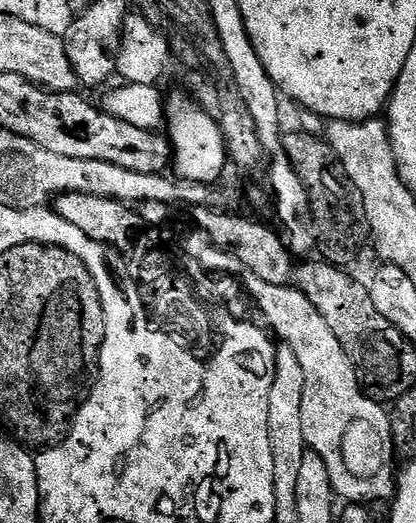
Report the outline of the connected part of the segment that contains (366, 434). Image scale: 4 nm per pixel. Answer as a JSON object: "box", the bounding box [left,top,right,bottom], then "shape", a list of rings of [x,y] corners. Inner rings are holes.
{"box":[245,274,397,504],"shape":[[[247,274],[245,280],[246,293],[247,290],[251,293],[260,312],[267,317],[266,325],[273,331],[274,337],[293,348],[293,352],[297,352],[297,360],[301,360],[301,368],[305,371],[301,425],[308,451],[325,460],[329,484],[335,490],[336,499],[347,504],[386,503],[394,499],[397,455],[390,413],[364,392],[349,356],[345,356],[345,348],[341,348],[329,324],[325,324],[321,312],[309,304],[309,296],[294,286],[265,284],[265,280],[252,274]]]}

